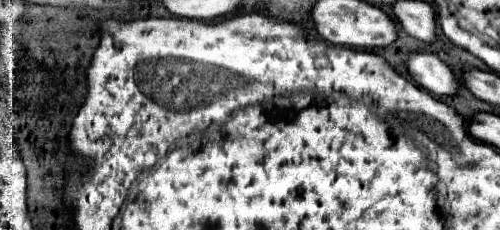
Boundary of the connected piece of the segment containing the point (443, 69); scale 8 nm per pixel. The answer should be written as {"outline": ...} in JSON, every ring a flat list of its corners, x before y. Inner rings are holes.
{"outline":[[410,53,406,57,406,71,410,77,430,93,442,97,442,95,456,95,458,81,452,73,452,69,442,63,432,53]]}

